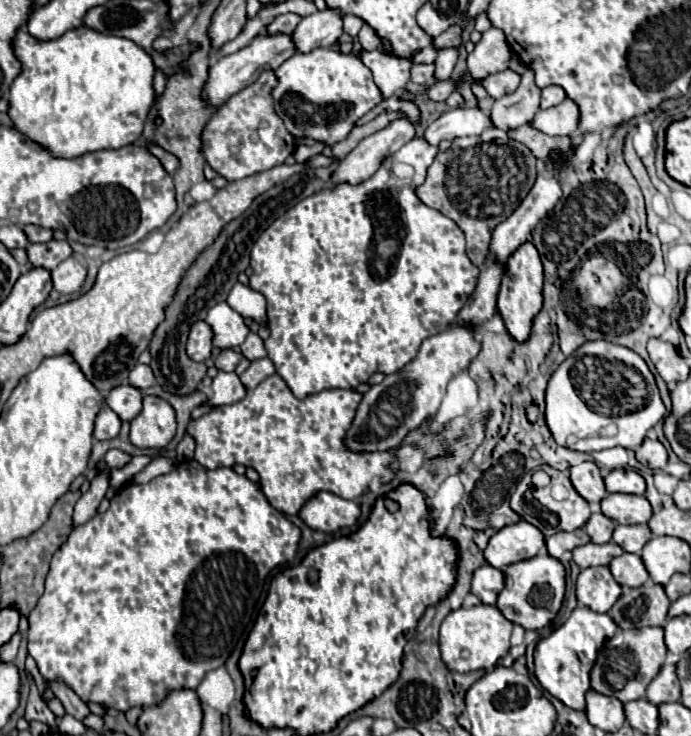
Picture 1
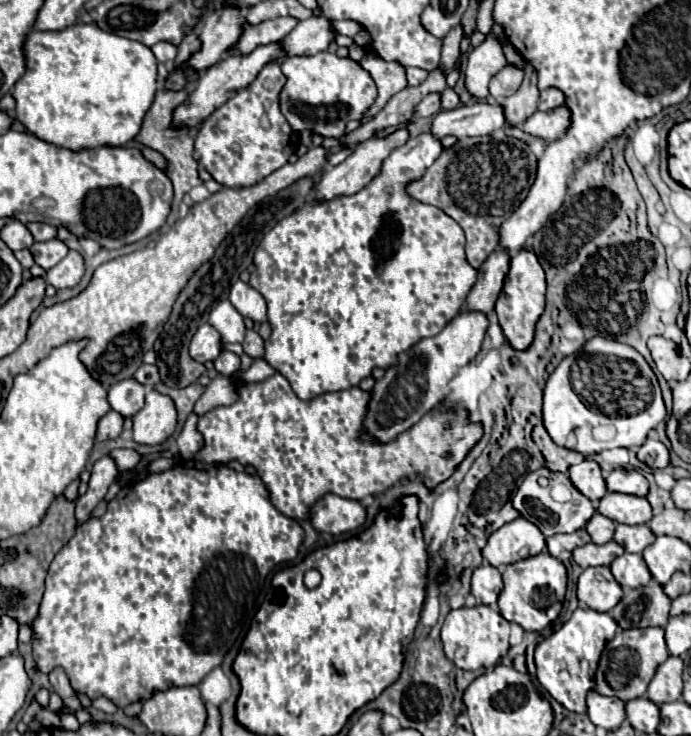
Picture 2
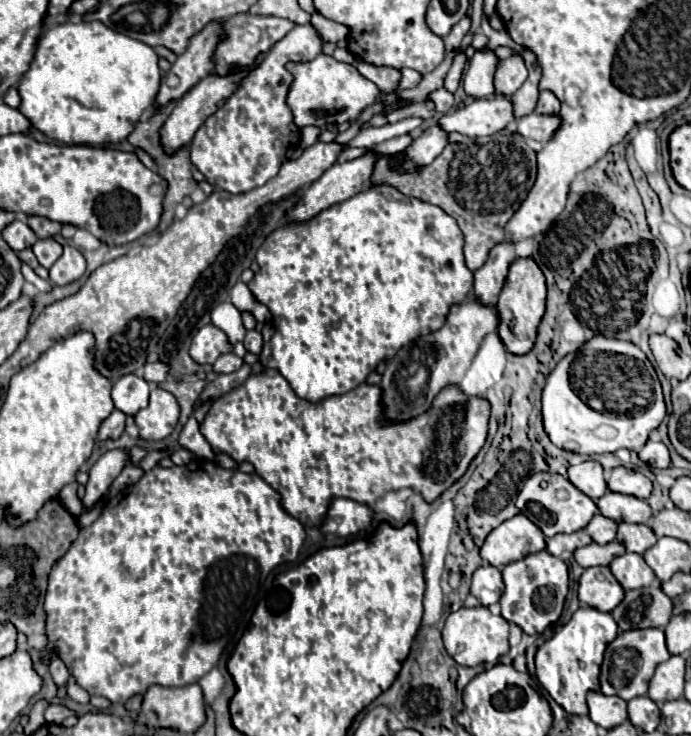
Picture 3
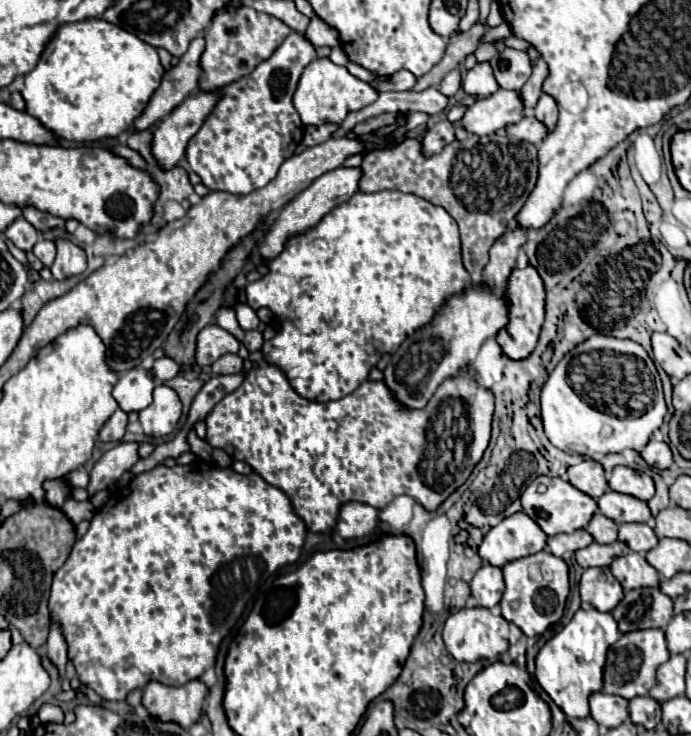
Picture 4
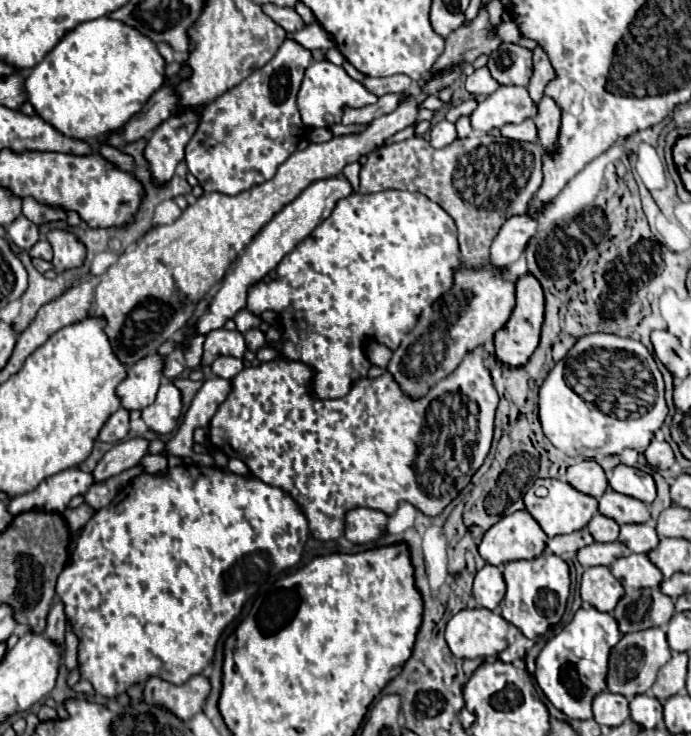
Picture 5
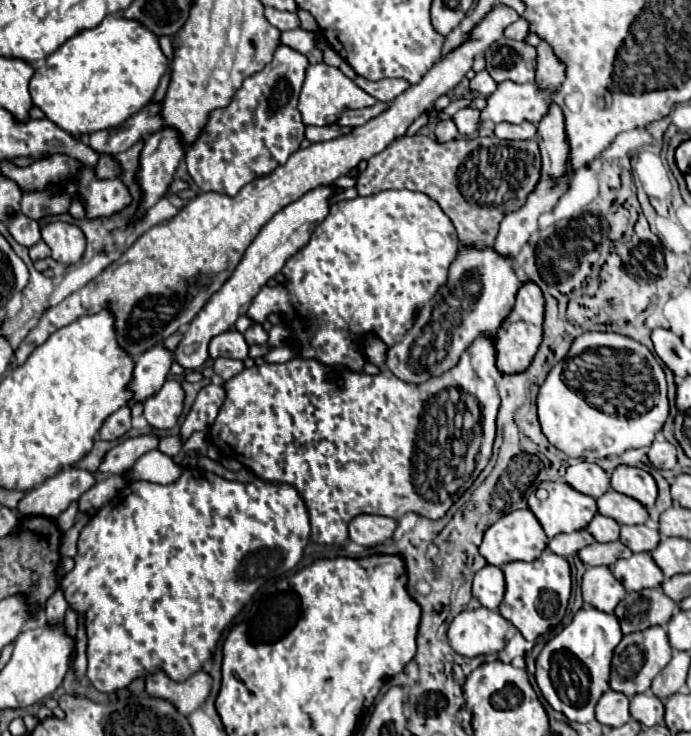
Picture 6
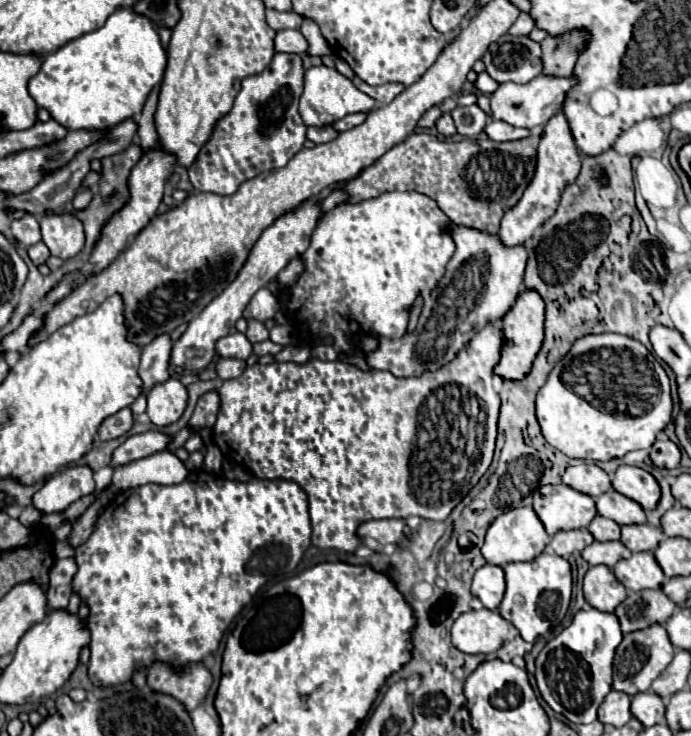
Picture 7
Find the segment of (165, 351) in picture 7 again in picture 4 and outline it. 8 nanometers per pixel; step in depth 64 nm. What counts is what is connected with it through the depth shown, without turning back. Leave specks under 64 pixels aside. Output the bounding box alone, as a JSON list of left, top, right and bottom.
[112,366,154,412]

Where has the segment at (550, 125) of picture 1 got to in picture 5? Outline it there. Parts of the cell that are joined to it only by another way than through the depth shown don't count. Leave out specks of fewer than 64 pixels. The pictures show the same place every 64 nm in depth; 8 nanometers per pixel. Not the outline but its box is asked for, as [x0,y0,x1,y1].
[500,118,536,142]

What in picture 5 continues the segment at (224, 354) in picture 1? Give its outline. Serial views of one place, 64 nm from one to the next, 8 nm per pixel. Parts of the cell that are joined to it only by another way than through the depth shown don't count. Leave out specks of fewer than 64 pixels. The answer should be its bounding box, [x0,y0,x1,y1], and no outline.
[212,356,244,380]

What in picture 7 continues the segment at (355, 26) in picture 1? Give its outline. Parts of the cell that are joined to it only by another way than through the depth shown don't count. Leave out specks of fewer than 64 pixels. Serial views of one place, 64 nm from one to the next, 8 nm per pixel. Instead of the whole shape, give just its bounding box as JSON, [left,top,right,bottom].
[274,30,308,54]

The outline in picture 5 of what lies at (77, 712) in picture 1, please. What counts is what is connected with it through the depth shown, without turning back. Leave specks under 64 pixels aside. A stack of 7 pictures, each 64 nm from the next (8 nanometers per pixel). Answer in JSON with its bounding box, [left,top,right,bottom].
[44,598,66,644]

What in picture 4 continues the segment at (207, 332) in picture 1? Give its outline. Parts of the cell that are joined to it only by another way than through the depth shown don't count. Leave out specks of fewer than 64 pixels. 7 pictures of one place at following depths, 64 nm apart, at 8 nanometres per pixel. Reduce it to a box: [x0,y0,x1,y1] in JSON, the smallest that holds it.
[196,324,240,366]

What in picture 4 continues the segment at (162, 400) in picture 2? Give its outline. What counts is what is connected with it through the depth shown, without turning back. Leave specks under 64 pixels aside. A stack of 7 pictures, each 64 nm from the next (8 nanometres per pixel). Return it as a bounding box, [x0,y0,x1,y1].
[140,384,182,436]

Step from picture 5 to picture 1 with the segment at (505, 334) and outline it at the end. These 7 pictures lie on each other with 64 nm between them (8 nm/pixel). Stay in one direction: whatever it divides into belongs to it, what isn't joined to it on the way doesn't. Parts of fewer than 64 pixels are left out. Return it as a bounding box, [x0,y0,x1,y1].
[498,242,542,342]

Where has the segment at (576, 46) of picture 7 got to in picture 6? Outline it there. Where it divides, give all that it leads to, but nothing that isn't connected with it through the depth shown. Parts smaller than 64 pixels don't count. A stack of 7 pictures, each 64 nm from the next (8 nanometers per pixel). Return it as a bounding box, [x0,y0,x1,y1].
[536,42,566,88]

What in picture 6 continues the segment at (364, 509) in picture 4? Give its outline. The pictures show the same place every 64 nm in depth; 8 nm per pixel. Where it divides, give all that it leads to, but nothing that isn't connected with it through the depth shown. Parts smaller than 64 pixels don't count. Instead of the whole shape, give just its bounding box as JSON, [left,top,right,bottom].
[350,514,398,548]

